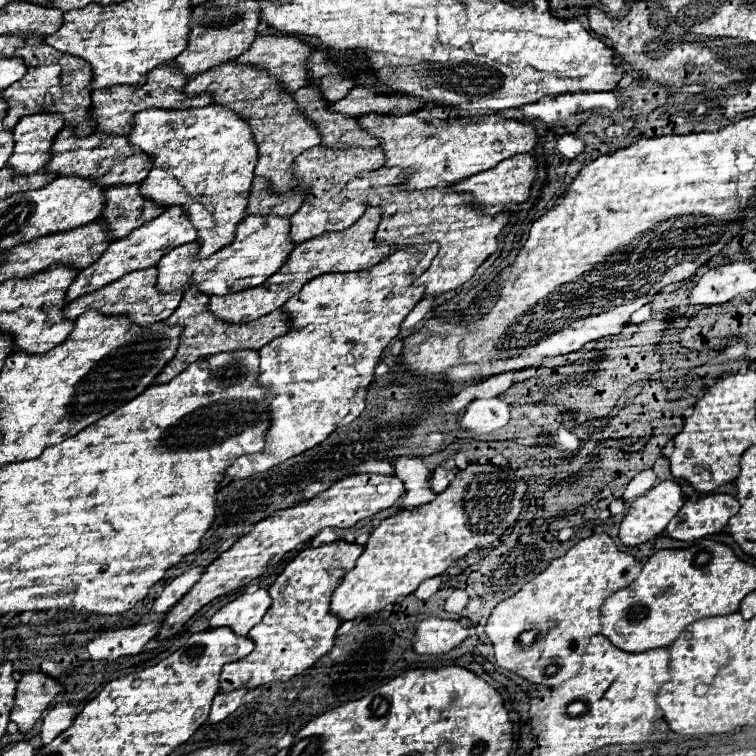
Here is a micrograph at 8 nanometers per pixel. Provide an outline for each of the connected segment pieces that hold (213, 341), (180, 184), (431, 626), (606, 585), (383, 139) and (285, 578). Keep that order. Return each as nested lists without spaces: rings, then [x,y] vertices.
[[[188,290],[188,294],[182,296],[182,302],[176,308],[176,312],[170,318],[162,320],[162,324],[166,326],[182,326],[182,334],[180,334],[180,346],[176,350],[176,356],[156,376],[154,384],[170,382],[176,374],[180,374],[188,364],[196,360],[202,360],[220,352],[232,352],[232,350],[260,350],[264,344],[268,344],[276,336],[282,336],[288,332],[288,318],[282,310],[276,310],[250,324],[226,324],[226,322],[220,322],[218,318],[212,318],[212,314],[208,314],[206,304],[208,304],[208,294],[200,294],[198,290]]]
[[[216,104],[192,110],[144,110],[132,118],[132,130],[126,136],[130,146],[140,148],[148,156],[152,156],[152,170],[146,180],[140,182],[140,194],[146,200],[152,200],[164,208],[180,206],[184,216],[194,224],[198,238],[198,258],[208,258],[234,238],[236,222],[246,216],[248,190],[254,178],[252,170],[256,164],[256,142],[252,138],[250,126],[236,116],[228,108],[220,108]]]
[[[426,618],[418,624],[416,636],[414,650],[418,654],[446,654],[466,640],[468,628],[464,628],[460,620]]]
[[[592,534],[580,540],[534,580],[526,582],[520,592],[492,610],[486,634],[494,646],[496,664],[548,688],[576,676],[590,636],[600,632],[602,602],[638,578],[640,570],[642,562],[620,552],[608,534]]]
[[[380,114],[360,116],[356,120],[362,130],[380,140],[380,148],[386,158],[386,168],[398,166],[402,170],[412,170],[412,174],[406,174],[402,184],[406,192],[450,186],[476,172],[494,168],[504,158],[530,152],[536,144],[536,132],[530,124],[506,120],[498,114],[478,120],[456,120],[452,124],[444,124],[438,128],[426,124],[414,114],[400,116],[400,120],[386,118]]]
[[[336,540],[318,548],[304,548],[268,588],[272,606],[262,622],[248,632],[248,638],[252,638],[256,648],[246,658],[222,668],[220,692],[232,692],[236,688],[252,690],[268,682],[290,680],[324,656],[334,646],[336,630],[342,624],[340,618],[330,612],[330,596],[342,576],[354,568],[362,550],[364,546],[346,540]]]

